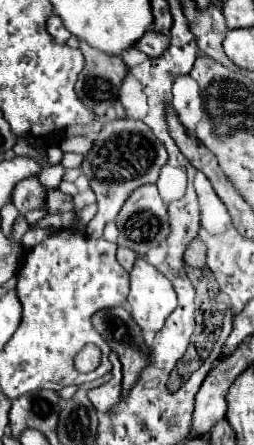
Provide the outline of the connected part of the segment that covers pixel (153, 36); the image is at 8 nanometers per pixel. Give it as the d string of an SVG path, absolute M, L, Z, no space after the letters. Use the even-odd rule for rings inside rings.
M155 28L145 32L145 36L141 36L141 40L137 40L135 48L145 52L149 58L157 58L165 52L165 48L169 46L169 36L165 34L159 34L159 32L169 32L169 28ZM157 30L157 32L155 32Z

